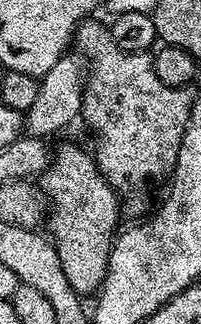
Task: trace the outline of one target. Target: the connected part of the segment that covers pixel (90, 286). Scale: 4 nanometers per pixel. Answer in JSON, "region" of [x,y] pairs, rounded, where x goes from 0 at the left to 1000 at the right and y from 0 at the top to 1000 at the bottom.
{"region":[[[299,444],[189,556],[249,639],[229,657],[229,716],[289,772],[328,858],[383,907],[473,904],[537,843],[557,747],[587,725],[577,688],[607,667],[607,620],[478,522],[478,497],[378,444]]]}

